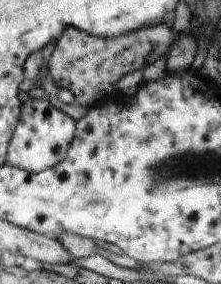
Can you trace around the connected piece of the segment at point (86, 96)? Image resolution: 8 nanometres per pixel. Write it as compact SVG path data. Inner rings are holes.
M165 24L134 29L113 37L95 37L75 27L67 27L55 43L55 49L47 62L48 70L59 88L73 93L77 105L99 106L116 91L115 85L121 77L141 67L145 69L165 51L170 51L171 45L180 35L181 33L173 34L172 27Z

